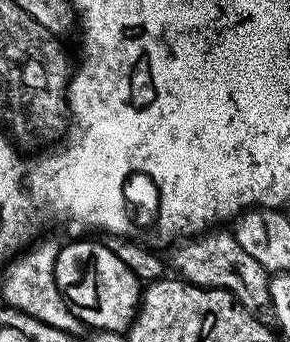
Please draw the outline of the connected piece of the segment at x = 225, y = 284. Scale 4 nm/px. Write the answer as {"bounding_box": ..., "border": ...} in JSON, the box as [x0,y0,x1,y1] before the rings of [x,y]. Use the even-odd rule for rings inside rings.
{"bounding_box":[171,229,271,317],"border":[[[208,229],[194,237],[184,238],[175,247],[171,263],[178,274],[188,283],[199,287],[222,287],[231,292],[235,300],[246,311],[256,317],[267,317],[271,310],[271,280],[269,273],[235,240],[234,234],[227,229]]]}

